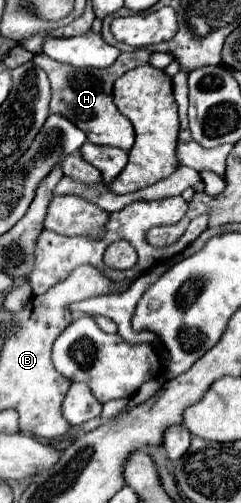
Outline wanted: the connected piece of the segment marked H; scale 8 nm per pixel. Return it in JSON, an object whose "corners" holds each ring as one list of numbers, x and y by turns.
{"corners":[[146,49,123,52,115,60,113,66,103,68,103,70,97,70,97,68,75,68,75,66,69,66,69,64,55,62,47,54,37,54,33,58,33,62,39,68,43,68,47,72,47,76,49,76,49,82,51,82,49,112,51,114,61,114,67,120,71,120,77,128,81,128,87,134,87,138,93,144,115,146,115,148,121,148,121,150,129,152,133,142,135,142,135,130,133,130,133,124,117,110,117,106,113,102,113,92,111,92,113,90,113,82,123,72,148,62,149,64,155,64,157,68,167,68,173,62,173,54,169,54,169,52,155,52,155,54,152,54]]}

